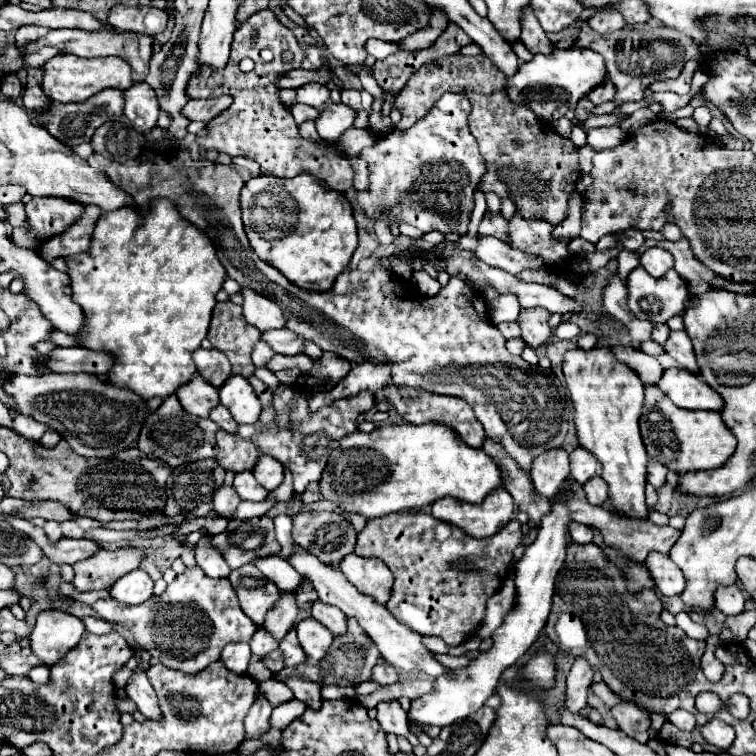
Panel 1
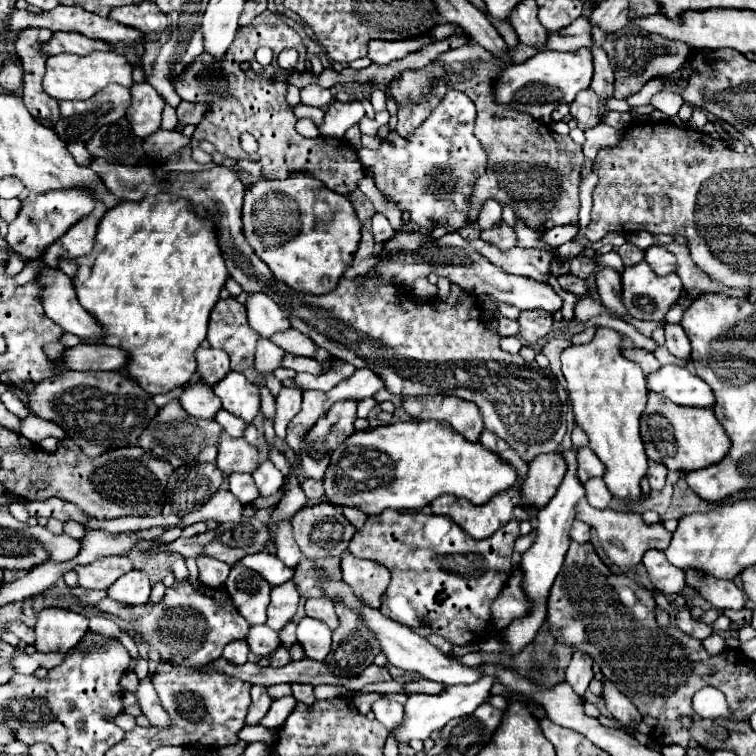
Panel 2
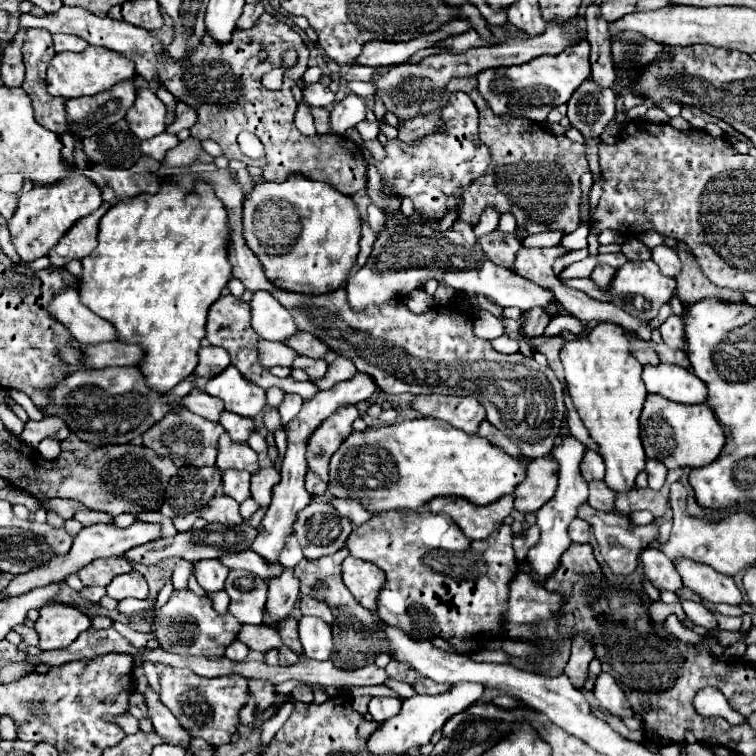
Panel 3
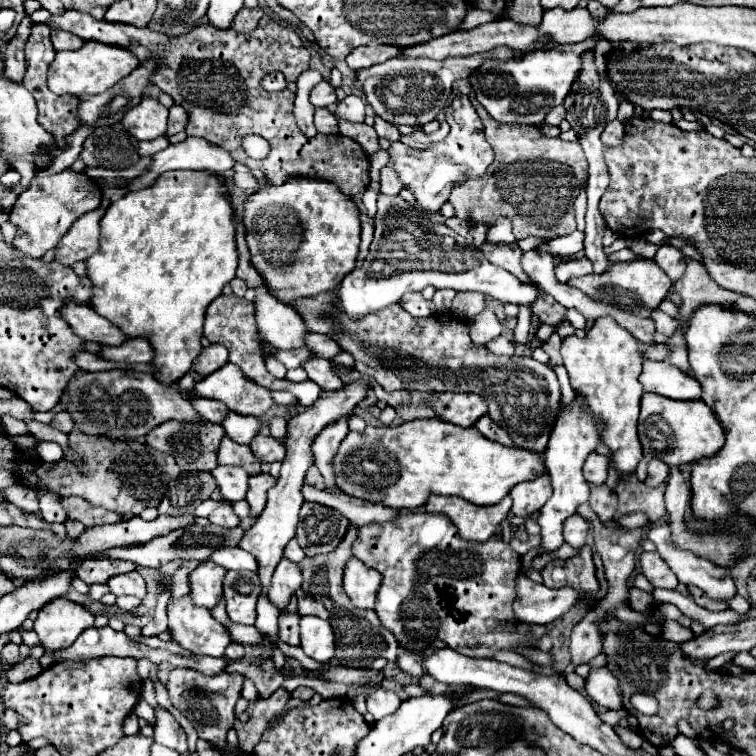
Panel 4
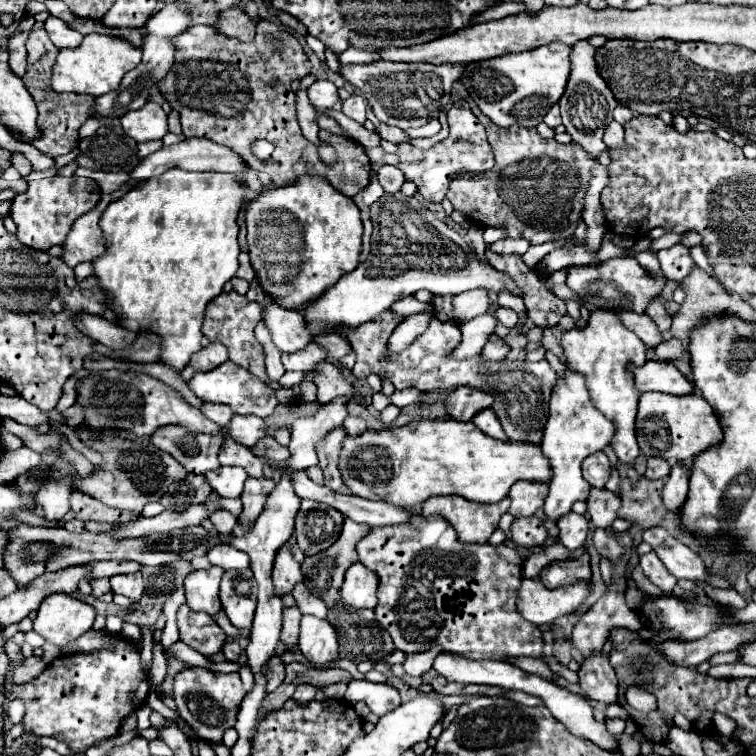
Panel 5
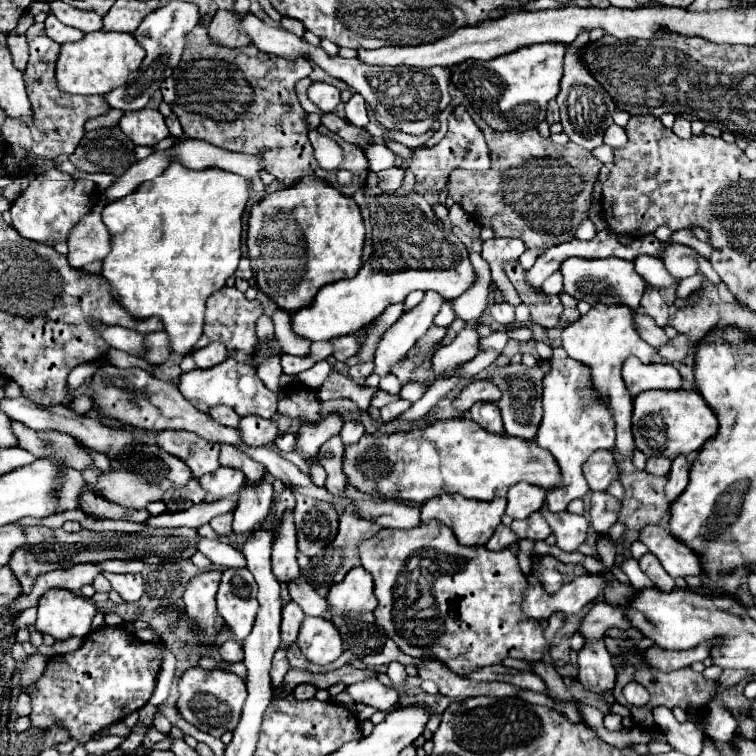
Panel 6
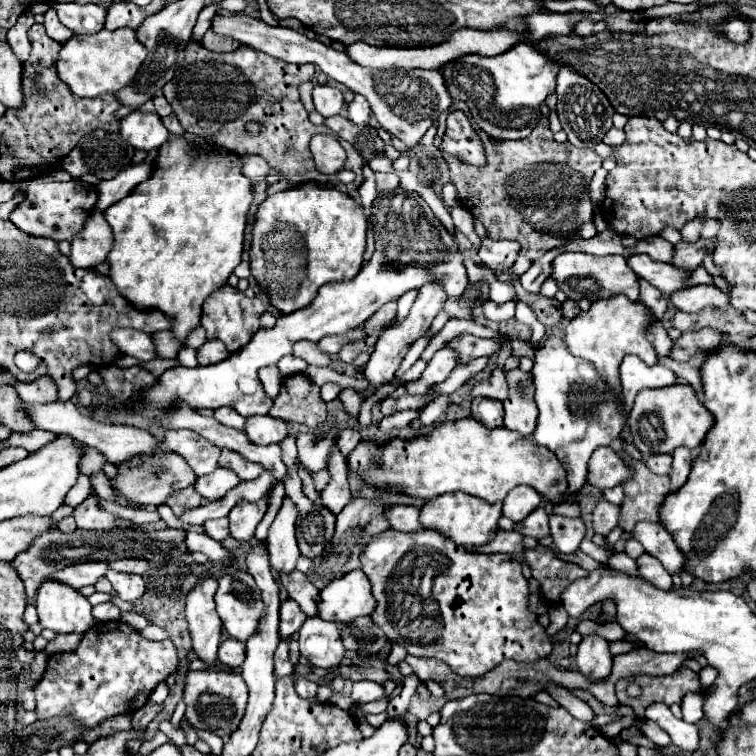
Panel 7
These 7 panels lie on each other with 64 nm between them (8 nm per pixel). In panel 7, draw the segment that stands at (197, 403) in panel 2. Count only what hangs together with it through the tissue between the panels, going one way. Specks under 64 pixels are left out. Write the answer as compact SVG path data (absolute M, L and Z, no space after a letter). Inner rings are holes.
M216 408L216 410L214 410L214 418L216 418L220 424L230 426L230 428L238 428L238 430L242 430L242 428L244 428L244 422L246 422L246 418L240 416L240 414L238 414L236 410L232 410L232 408Z

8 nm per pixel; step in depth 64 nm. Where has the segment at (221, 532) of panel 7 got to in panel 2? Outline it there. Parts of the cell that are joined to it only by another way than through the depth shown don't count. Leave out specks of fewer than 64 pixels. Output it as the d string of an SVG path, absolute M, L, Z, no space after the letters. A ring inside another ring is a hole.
M220 490L220 492L216 492L216 496L212 496L212 500L208 500L208 504L204 504L204 508L180 518L178 528L186 528L188 524L196 524L206 518L212 518L218 522L240 522L242 504L240 504L240 500L236 500L236 496L232 496L232 492Z

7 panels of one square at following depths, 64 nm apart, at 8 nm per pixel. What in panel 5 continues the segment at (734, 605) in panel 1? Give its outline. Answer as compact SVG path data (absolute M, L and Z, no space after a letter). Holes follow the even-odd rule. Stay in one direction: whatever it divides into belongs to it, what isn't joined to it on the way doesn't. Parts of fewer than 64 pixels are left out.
M648 528L644 532L644 542L648 542L654 548L668 572L678 580L684 578L692 582L706 582L712 588L730 588L730 582L726 578L710 574L702 558L688 546L684 546L680 540L676 540L666 528Z

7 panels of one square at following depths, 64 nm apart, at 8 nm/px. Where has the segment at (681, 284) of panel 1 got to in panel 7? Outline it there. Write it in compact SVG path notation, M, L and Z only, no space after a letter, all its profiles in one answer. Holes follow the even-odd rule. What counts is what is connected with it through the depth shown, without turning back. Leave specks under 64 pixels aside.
M582 252L560 254L552 264L552 278L556 278L560 290L564 290L566 296L576 302L582 298L588 298L590 302L600 298L608 300L618 294L624 294L630 300L638 300L640 296L638 276L634 276L624 256L592 256Z

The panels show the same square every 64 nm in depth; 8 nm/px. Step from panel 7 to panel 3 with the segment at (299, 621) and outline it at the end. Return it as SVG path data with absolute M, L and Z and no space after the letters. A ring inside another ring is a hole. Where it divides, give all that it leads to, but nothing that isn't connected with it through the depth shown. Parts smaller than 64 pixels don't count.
M288 618L288 620L282 620L278 626L278 632L282 636L282 642L294 652L294 654L302 654L302 646L300 646L300 640L298 640L298 622L294 618Z

